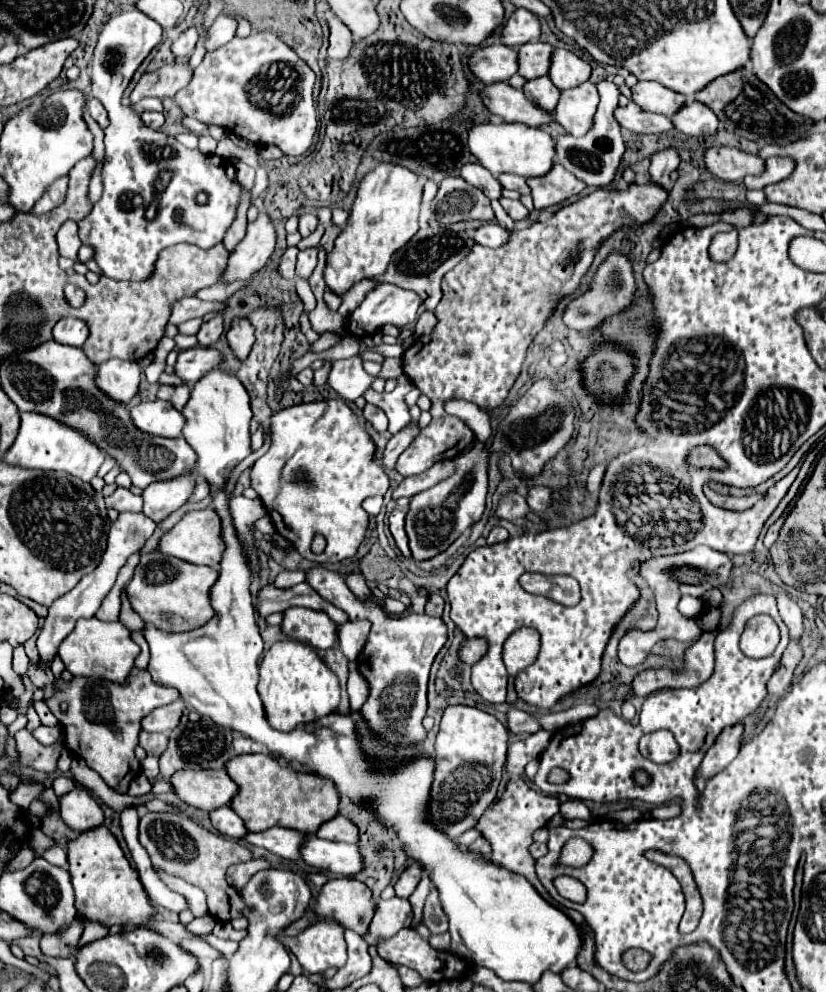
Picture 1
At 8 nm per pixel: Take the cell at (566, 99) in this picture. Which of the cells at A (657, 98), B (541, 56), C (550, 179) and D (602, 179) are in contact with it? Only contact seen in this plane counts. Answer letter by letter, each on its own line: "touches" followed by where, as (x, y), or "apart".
A: apart
B: apart
C: apart
D: touches (592, 117)

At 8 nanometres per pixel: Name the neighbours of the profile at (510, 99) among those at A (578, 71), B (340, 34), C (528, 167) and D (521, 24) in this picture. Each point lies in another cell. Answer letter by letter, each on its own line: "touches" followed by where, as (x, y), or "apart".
A: apart
B: apart
C: touches (522, 123)
D: apart

